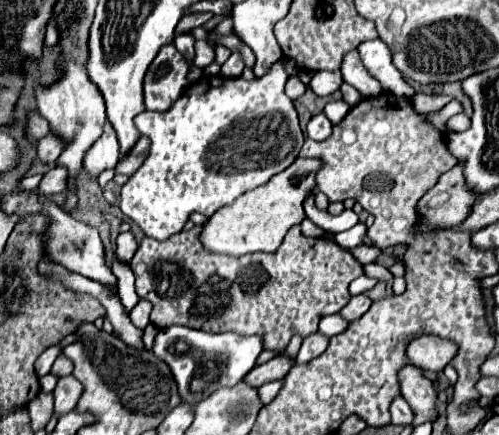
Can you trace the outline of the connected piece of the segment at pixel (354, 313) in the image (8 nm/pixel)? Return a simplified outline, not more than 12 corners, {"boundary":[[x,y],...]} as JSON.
{"boundary":[[352,296],[338,314],[346,322],[360,318],[370,308],[368,296]]}

